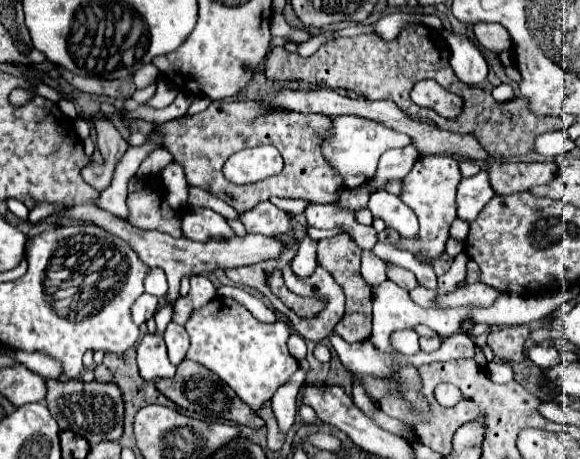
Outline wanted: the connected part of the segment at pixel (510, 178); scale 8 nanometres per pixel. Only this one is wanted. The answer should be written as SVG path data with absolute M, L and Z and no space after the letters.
M491 161L487 167L491 187L497 195L511 195L527 191L533 185L549 183L557 175L555 161L543 163L497 163Z

